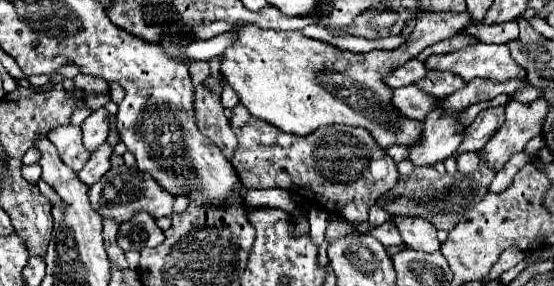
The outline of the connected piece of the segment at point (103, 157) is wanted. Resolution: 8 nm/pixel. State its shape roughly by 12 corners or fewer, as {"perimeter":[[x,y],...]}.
{"perimeter":[[103,143],[77,173],[85,185],[97,183],[109,169],[113,149]]}

